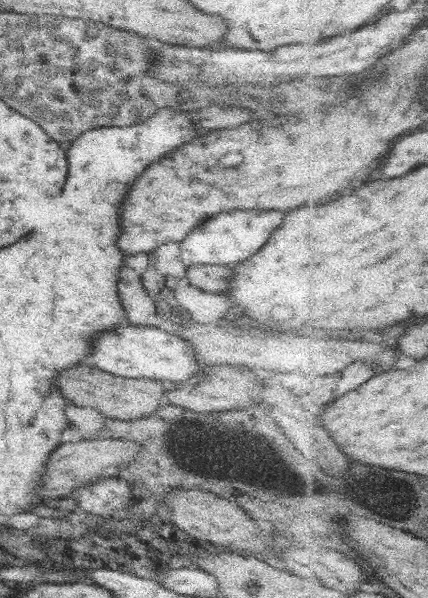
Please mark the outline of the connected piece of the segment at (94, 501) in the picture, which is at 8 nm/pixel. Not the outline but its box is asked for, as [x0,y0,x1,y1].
[72,474,131,517]

